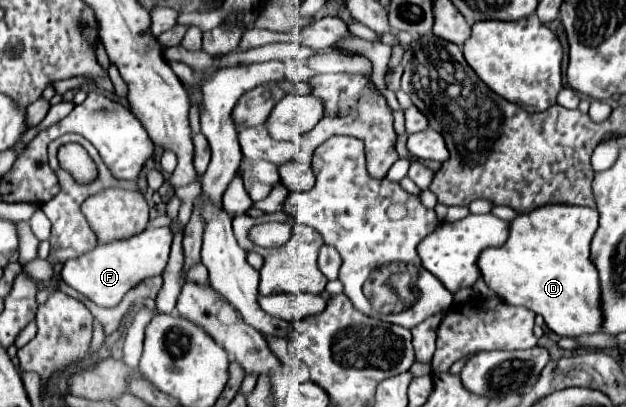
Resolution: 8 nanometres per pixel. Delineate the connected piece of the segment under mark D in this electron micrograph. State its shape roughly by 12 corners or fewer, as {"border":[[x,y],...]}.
{"border":[[548,204],[478,258],[508,304],[602,330],[598,212]]}

